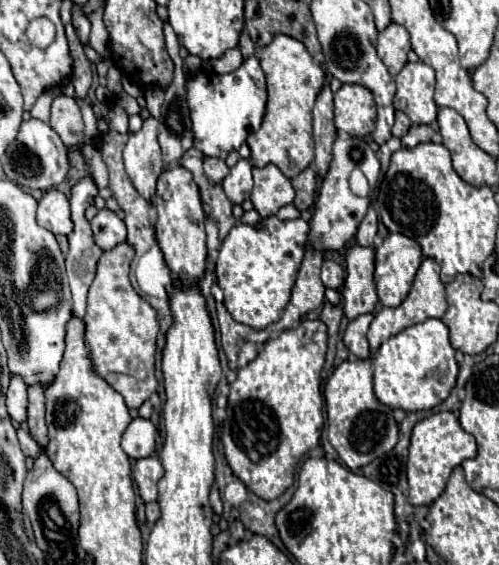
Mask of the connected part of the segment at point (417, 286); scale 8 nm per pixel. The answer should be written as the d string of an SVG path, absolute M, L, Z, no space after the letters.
M424 259L418 273L416 273L416 279L412 283L412 289L408 293L408 297L402 301L402 305L398 307L382 307L372 323L370 323L370 329L368 329L368 343L370 343L370 351L374 353L386 339L390 339L392 335L398 335L400 331L404 331L406 327L410 325L416 325L416 323L422 323L430 317L442 317L444 311L446 311L446 295L444 295L444 285L440 281L440 267L434 259Z

